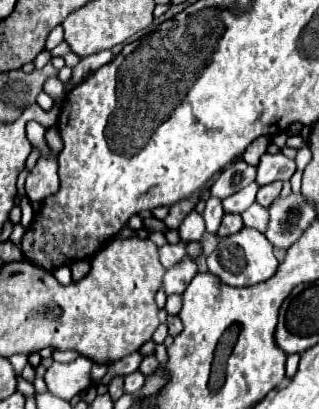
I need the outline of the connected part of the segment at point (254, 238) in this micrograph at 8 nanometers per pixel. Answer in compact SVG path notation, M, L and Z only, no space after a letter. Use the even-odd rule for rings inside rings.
M243 228L241 232L233 236L219 238L217 248L207 256L207 268L223 284L245 288L245 286L255 286L271 278L277 272L277 260L273 256L273 246L269 246L269 240L261 232L253 228Z

